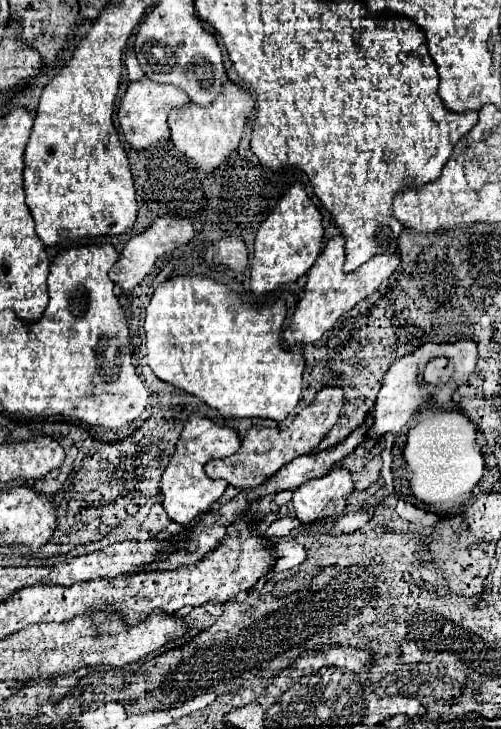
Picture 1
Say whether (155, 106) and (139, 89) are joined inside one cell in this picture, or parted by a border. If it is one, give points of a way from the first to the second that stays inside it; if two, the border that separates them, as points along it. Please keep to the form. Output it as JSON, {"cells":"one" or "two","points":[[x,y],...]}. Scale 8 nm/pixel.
{"cells":"one","points":[[142,102]]}

